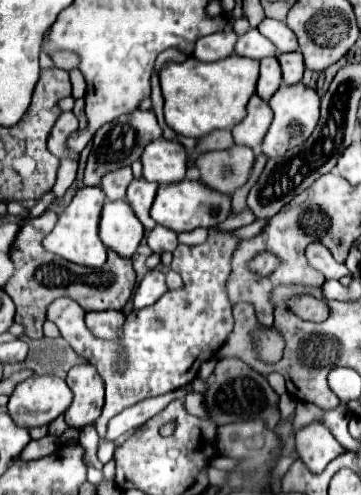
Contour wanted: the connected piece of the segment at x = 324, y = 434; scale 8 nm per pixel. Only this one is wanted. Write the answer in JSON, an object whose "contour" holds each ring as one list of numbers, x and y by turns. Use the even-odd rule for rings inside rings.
{"contour":[[315,420,311,424,313,426,297,430,297,452,311,472,323,472,335,456,345,452,345,448,335,440,331,430,321,420]]}

